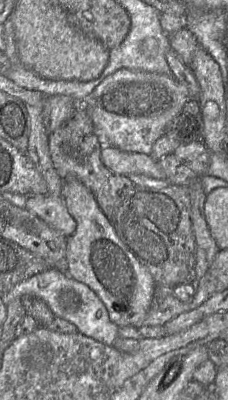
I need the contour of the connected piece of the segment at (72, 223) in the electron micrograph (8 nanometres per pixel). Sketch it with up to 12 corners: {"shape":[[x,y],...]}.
{"shape":[[32,195],[24,208],[67,238],[77,222],[63,196]]}

